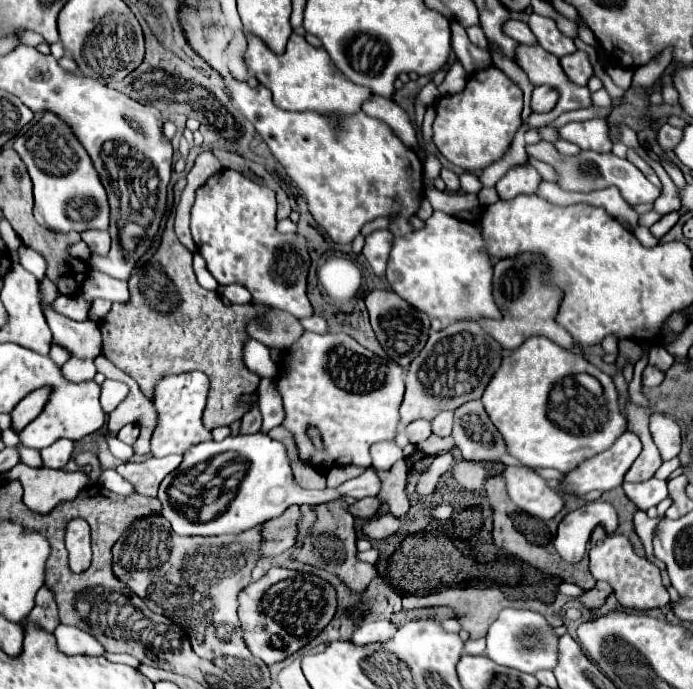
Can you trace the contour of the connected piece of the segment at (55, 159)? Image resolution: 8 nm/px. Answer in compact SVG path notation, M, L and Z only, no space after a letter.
M46 111L14 141L12 149L26 163L34 185L34 217L42 221L44 227L56 233L108 229L110 207L106 191L92 165L92 159L68 123Z

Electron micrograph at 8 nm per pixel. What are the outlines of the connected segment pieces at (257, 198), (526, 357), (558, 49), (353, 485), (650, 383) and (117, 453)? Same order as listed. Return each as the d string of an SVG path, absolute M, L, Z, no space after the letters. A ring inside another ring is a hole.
M232 169L212 175L200 191L196 191L196 203L192 207L192 237L206 259L208 271L220 285L242 283L256 303L288 311L294 317L312 315L312 305L306 297L310 261L306 239L296 233L280 235L276 231L276 193L272 189L254 183Z
M544 337L526 339L516 351L502 359L502 365L498 367L496 375L490 379L482 395L482 403L490 421L500 431L508 453L526 467L552 467L560 473L568 473L570 467L576 467L580 461L598 455L608 445L612 445L618 435L626 431L626 419L618 411L618 391L612 383L612 377L602 373L598 367L584 361L576 353L568 353L566 349ZM578 373L588 373L596 377L604 393L596 399L576 381Z
M532 13L528 21L530 29L534 31L534 35L538 37L538 43L552 55L556 57L564 57L564 55L570 55L572 51L576 51L576 45L570 37L566 37L564 33L560 33L558 27L550 27L547 22L543 22L543 19L538 14Z
M254 433L254 435L236 435L236 437L226 437L224 441L204 441L204 443L198 443L194 447L190 447L186 453L184 453L184 461L180 463L180 467L176 471L172 471L172 475L168 475L162 485L160 485L160 491L158 491L158 499L162 503L162 515L170 521L172 525L172 531L178 533L178 535L240 535L256 525L262 525L270 519L276 519L284 513L286 507L290 505L315 505L321 503L327 503L332 500L336 500L340 497L352 497L352 499L362 499L362 497L368 497L368 495L376 495L380 491L380 477L378 477L376 470L372 467L366 469L362 474L356 477L356 479L350 479L346 481L344 485L336 488L326 487L323 490L309 490L302 489L294 477L292 477L292 469L290 469L290 461L286 457L286 449L282 443L270 439L268 435L264 433ZM224 451L234 451L238 453L242 459L248 461L248 469L246 469L246 475L244 475L244 481L240 483L238 487L238 493L236 497L230 501L228 505L228 511L218 515L216 519L212 521L192 521L188 515L180 515L176 509L166 509L168 507L168 487L172 485L172 479L186 471L186 469L192 469L196 463L202 463L202 461L208 461Z
M654 367L644 369L644 375L642 375L644 387L658 387L662 381L664 381L664 373L660 369L654 369Z
M106 433L106 443L108 443L108 447L110 447L112 455L114 455L114 457L118 457L118 459L122 459L122 461L128 461L128 459L134 455L134 451L132 451L132 447L130 447L130 445L126 445L126 443L118 441L118 439L116 439L114 435L110 435L110 433Z

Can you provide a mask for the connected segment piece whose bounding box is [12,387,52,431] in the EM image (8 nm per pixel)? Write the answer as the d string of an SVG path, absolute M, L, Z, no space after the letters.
M40 387L40 389L28 393L14 407L14 411L12 411L12 425L14 425L16 431L22 431L30 421L34 421L42 413L44 405L50 399L50 393L52 393L52 387Z

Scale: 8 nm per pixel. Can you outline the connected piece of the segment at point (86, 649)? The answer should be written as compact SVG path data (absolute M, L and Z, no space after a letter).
M58 625L54 631L58 649L66 655L102 655L104 649L100 649L100 643L92 639L86 631L70 627L70 625Z

